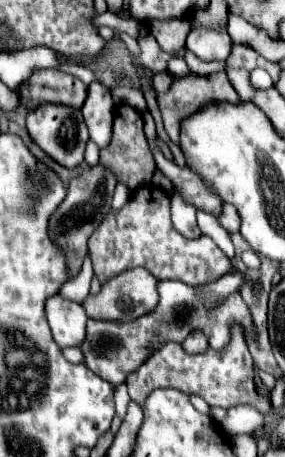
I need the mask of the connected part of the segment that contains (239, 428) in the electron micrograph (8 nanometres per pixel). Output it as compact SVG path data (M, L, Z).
M242 405L236 409L228 409L228 417L222 421L222 427L232 433L252 433L254 429L264 425L264 415L254 405Z

